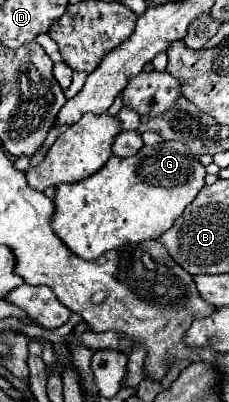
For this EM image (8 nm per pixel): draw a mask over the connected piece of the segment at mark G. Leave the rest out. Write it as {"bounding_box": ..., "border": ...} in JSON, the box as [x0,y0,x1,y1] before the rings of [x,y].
{"bounding_box":[52,141,206,259],"border":[[[162,141],[156,145],[144,145],[136,155],[120,159],[110,157],[108,163],[84,183],[72,183],[72,185],[58,185],[56,187],[56,211],[52,219],[52,227],[56,235],[66,243],[66,247],[76,253],[82,259],[96,259],[104,255],[106,251],[112,251],[122,245],[142,243],[150,239],[158,239],[164,231],[168,231],[174,221],[182,215],[188,203],[194,201],[198,191],[204,187],[206,169],[194,157],[184,143],[178,141]]]}

